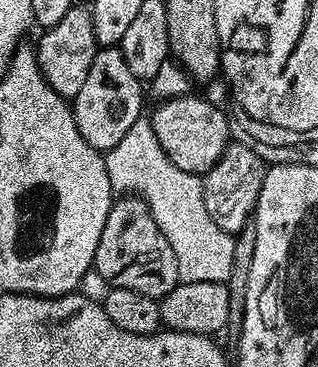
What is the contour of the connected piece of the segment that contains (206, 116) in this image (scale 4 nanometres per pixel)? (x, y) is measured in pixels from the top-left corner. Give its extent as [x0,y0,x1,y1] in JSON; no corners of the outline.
[151,94,231,174]

